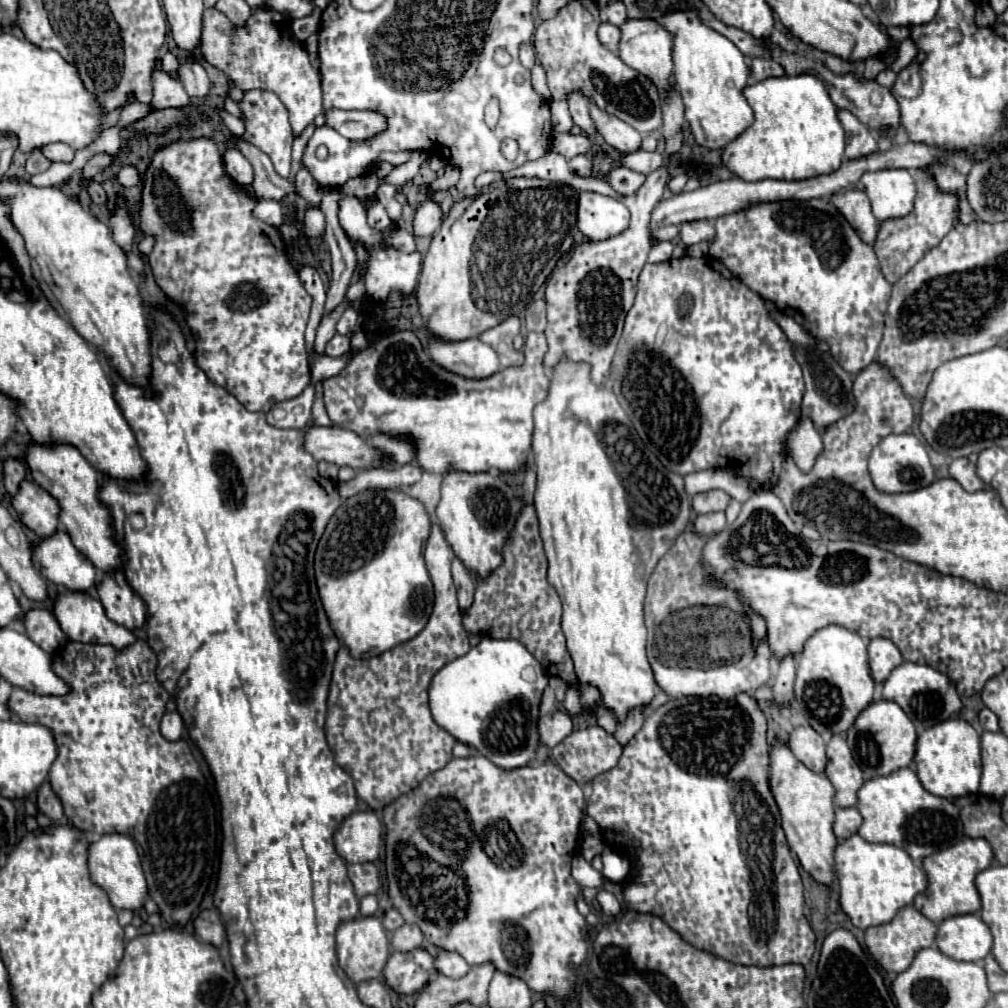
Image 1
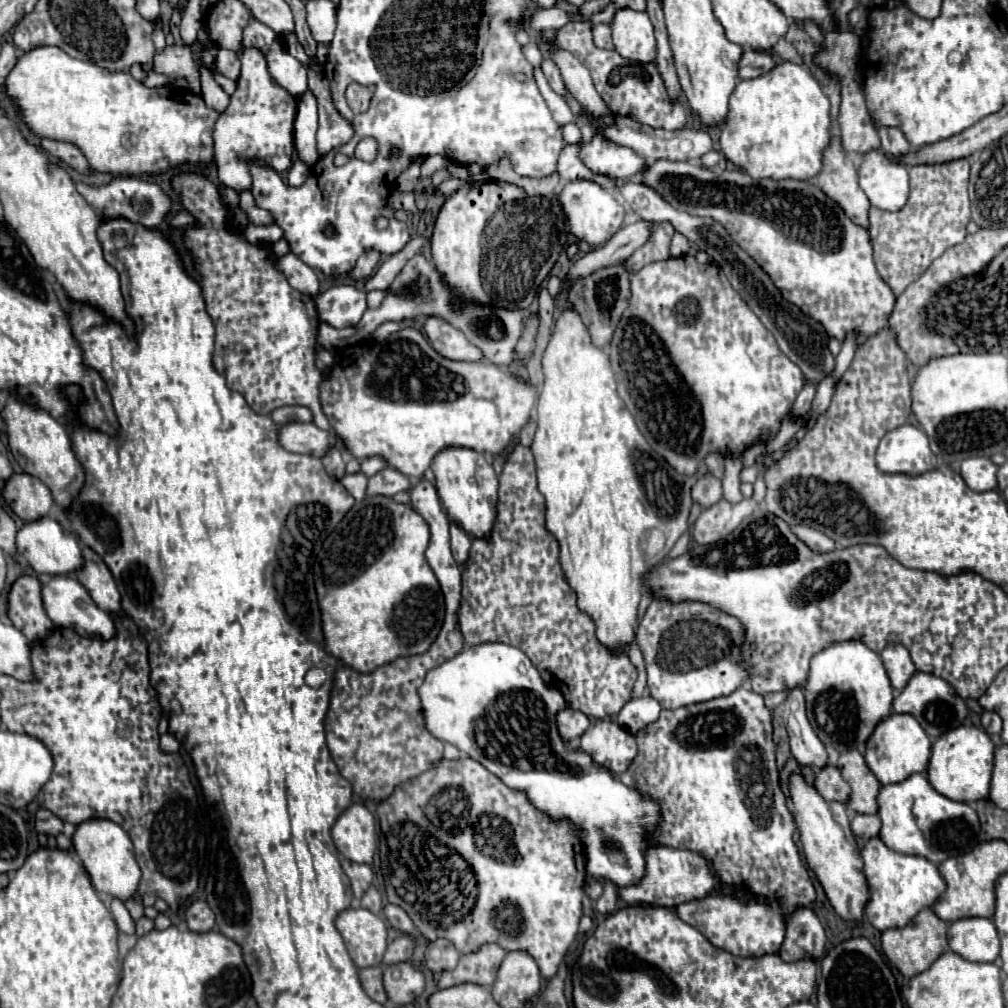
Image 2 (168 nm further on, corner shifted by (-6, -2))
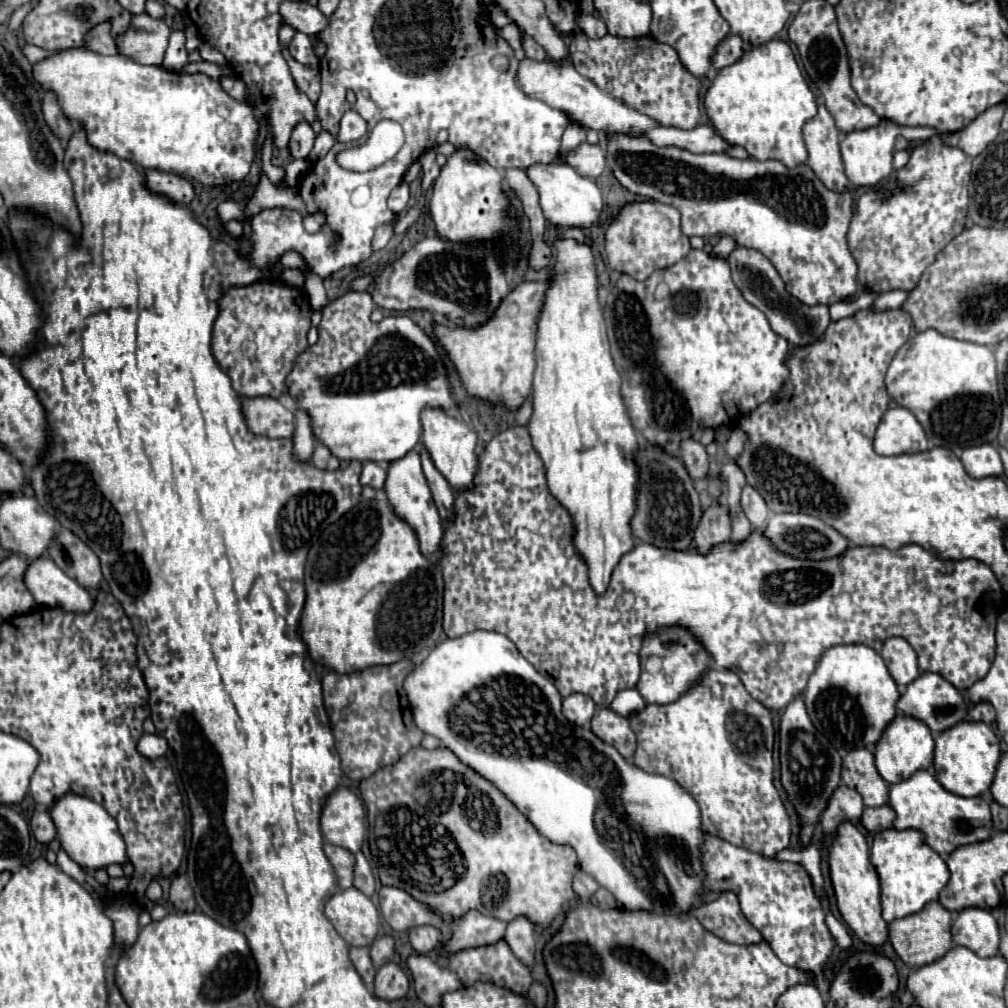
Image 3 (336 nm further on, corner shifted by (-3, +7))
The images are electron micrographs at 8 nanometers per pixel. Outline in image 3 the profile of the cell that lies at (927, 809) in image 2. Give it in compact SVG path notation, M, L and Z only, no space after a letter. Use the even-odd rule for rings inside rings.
M925 769L915 771L909 779L893 783L889 787L889 805L895 811L893 827L897 831L915 829L925 835L925 843L933 847L941 857L953 849L983 841L991 835L991 811L983 797L959 797L939 785L939 781Z

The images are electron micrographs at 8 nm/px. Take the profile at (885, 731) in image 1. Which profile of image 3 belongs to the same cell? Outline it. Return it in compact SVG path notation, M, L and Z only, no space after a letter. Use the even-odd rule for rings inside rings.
M897 715L887 729L883 731L881 739L875 745L875 767L879 771L879 775L887 781L887 783L897 783L901 779L907 779L909 775L913 775L919 769L927 769L933 763L933 737L929 727L925 727L925 723L917 721L917 719L909 719L905 715Z

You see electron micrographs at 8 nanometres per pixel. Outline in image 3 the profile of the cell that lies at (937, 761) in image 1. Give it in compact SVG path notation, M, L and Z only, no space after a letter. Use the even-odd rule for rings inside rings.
M961 721L945 729L935 739L933 769L935 769L937 781L947 791L953 791L955 795L961 795L961 797L977 797L989 789L999 757L1001 757L999 739L989 725L985 725L983 721L977 721L977 723Z

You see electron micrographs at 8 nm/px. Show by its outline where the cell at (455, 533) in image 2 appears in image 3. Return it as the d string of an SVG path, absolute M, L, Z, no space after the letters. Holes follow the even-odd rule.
M425 449L421 451L421 461L423 461L423 471L425 471L425 477L429 481L435 505L439 509L439 515L441 515L443 521L451 521L453 519L455 493L449 487L449 483L445 481L445 477L435 469L435 465L433 465L433 461L431 461L431 457L429 457L429 453Z

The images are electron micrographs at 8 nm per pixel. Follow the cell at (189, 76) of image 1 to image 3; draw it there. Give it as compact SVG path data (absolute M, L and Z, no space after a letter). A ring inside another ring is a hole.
M147 13L133 15L131 29L119 35L115 41L121 55L131 57L143 65L161 65L165 49L169 45L171 29L161 19L153 19Z

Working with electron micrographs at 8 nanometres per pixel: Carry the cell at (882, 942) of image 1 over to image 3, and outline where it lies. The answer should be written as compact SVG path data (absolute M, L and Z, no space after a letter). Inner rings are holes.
M931 901L927 903L919 913L913 913L903 919L895 919L889 923L889 941L893 943L895 953L901 957L901 961L909 967L921 967L927 963L933 963L935 959L943 957L951 949L951 913L939 903Z

